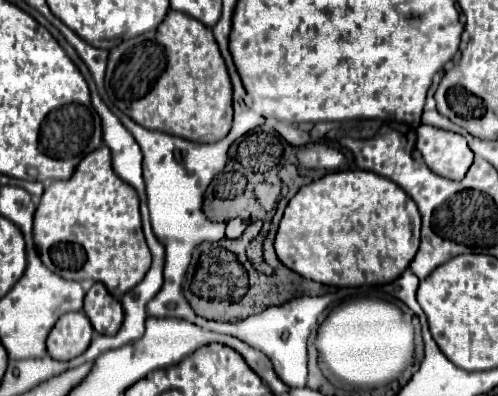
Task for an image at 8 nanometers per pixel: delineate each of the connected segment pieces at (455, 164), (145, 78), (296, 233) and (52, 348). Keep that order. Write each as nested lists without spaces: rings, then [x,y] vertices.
[[[428,124],[418,126],[416,148],[420,150],[428,168],[448,180],[462,180],[474,160],[474,154],[462,134]]]
[[[170,10],[156,30],[124,40],[112,48],[106,82],[114,94],[114,106],[148,130],[162,130],[192,142],[218,142],[232,128],[232,82],[216,38],[210,28],[204,28],[204,24],[192,20],[192,16],[184,16],[184,12]]]
[[[368,170],[330,172],[298,190],[288,202],[274,248],[280,262],[304,278],[328,286],[376,286],[394,282],[412,262],[420,246],[420,212],[416,202],[392,180]]]
[[[68,312],[48,334],[48,354],[56,360],[72,360],[86,352],[92,334],[94,328],[84,312]]]

